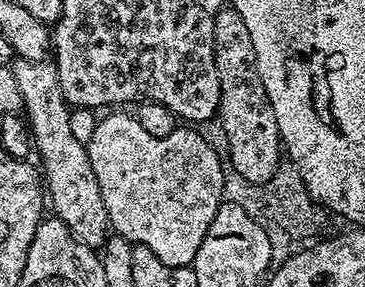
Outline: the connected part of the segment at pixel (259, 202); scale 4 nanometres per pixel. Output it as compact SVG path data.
M291 164L281 165L270 182L253 182L248 190L229 189L227 201L246 208L246 212L266 232L270 240L273 263L283 263L295 254L312 250L322 241L319 218L321 211L313 202L302 176Z

